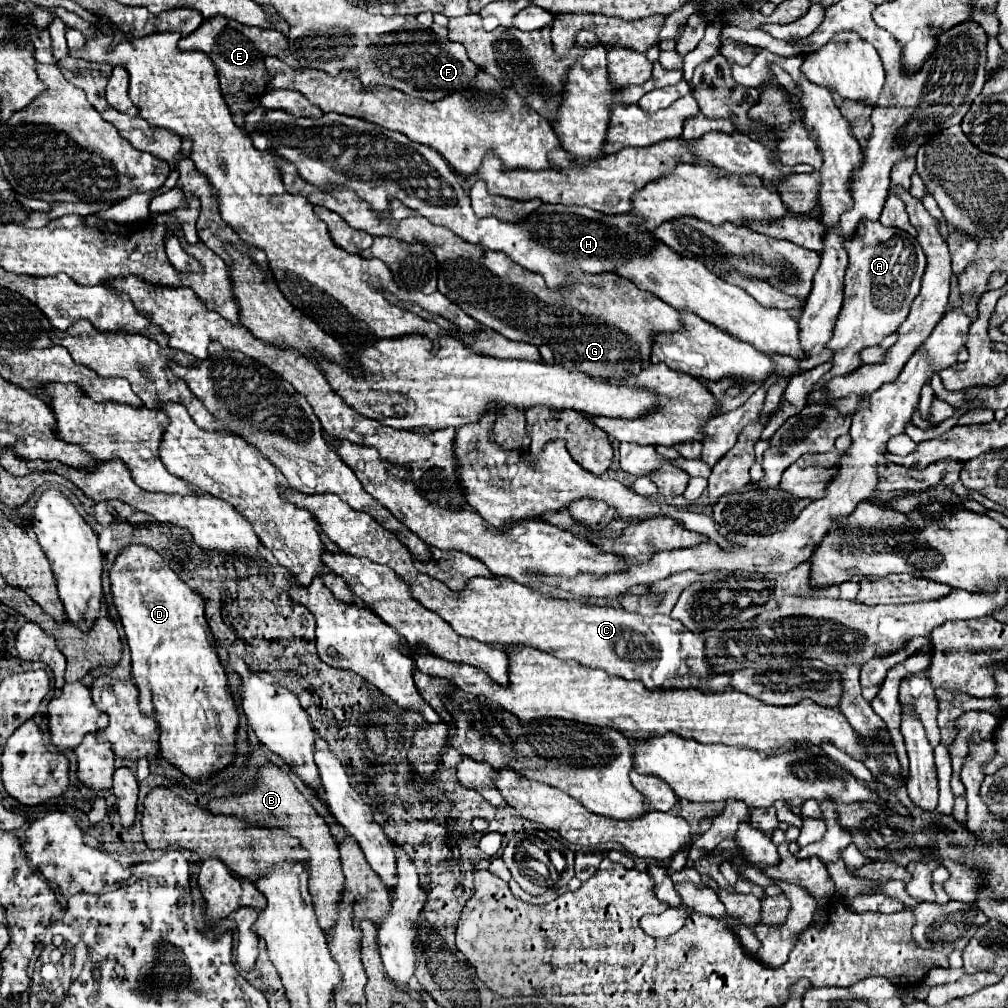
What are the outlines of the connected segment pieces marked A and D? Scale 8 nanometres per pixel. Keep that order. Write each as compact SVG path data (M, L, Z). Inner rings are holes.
M863 221L863 225L857 227L855 237L845 243L845 249L849 251L845 299L833 329L833 337L827 343L827 347L835 351L833 369L823 375L815 389L835 375L845 375L861 367L863 363L857 353L865 347L879 345L887 335L897 331L897 327L905 321L913 299L919 295L921 277L927 265L925 253L917 245L915 237L895 227L885 227L879 221Z
M127 545L123 547L109 571L113 603L119 611L125 637L131 649L131 675L139 689L139 707L143 713L155 717L159 725L161 757L179 767L193 779L205 779L213 771L231 763L235 755L235 731L239 715L229 693L227 675L217 657L209 625L203 615L203 599L181 581L167 561L151 547Z

